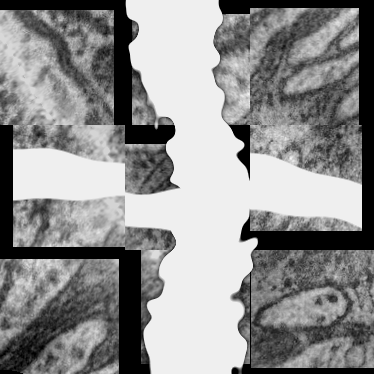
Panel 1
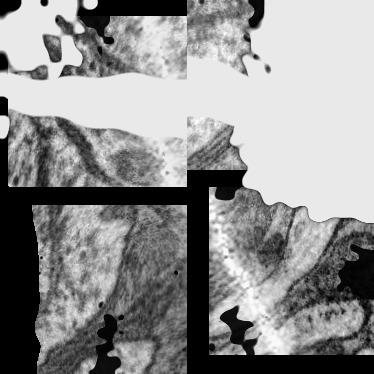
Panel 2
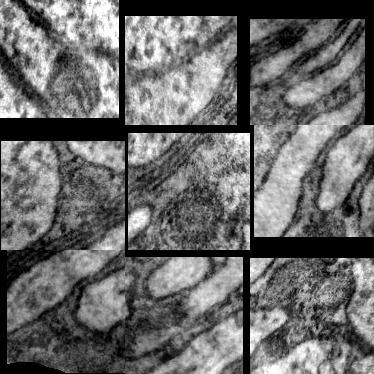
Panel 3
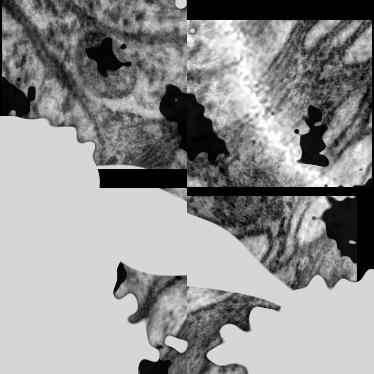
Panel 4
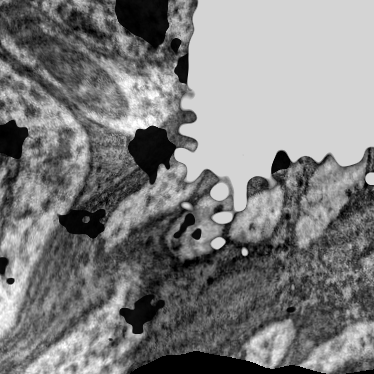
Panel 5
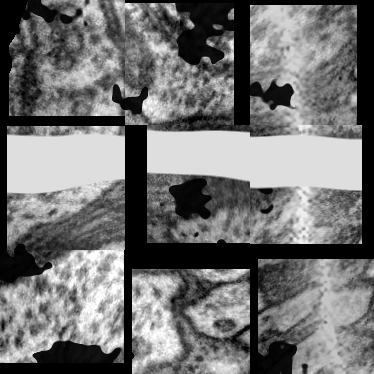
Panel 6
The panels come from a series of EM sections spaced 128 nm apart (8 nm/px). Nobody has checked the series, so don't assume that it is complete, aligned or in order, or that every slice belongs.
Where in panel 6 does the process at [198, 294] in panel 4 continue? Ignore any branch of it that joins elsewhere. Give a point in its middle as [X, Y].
[275, 320]

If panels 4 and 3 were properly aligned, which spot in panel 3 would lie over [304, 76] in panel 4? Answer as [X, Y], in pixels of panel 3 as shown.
[255, 100]

